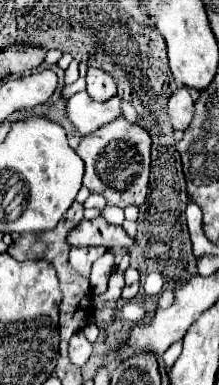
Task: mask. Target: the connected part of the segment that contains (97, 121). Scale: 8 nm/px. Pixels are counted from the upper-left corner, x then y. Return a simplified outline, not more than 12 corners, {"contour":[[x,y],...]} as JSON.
{"contour":[[87,92],[67,100],[67,118],[87,136],[121,114],[121,98]]}

